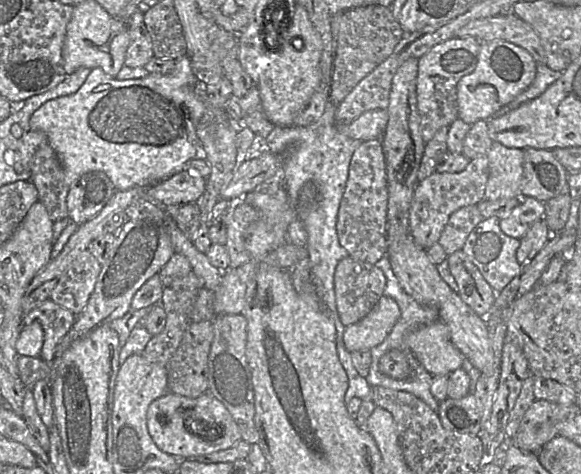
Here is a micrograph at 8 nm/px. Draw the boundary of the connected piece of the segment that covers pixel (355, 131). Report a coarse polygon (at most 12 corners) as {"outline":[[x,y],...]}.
{"outline":[[370,110],[341,132],[354,140],[381,138],[387,110]]}

